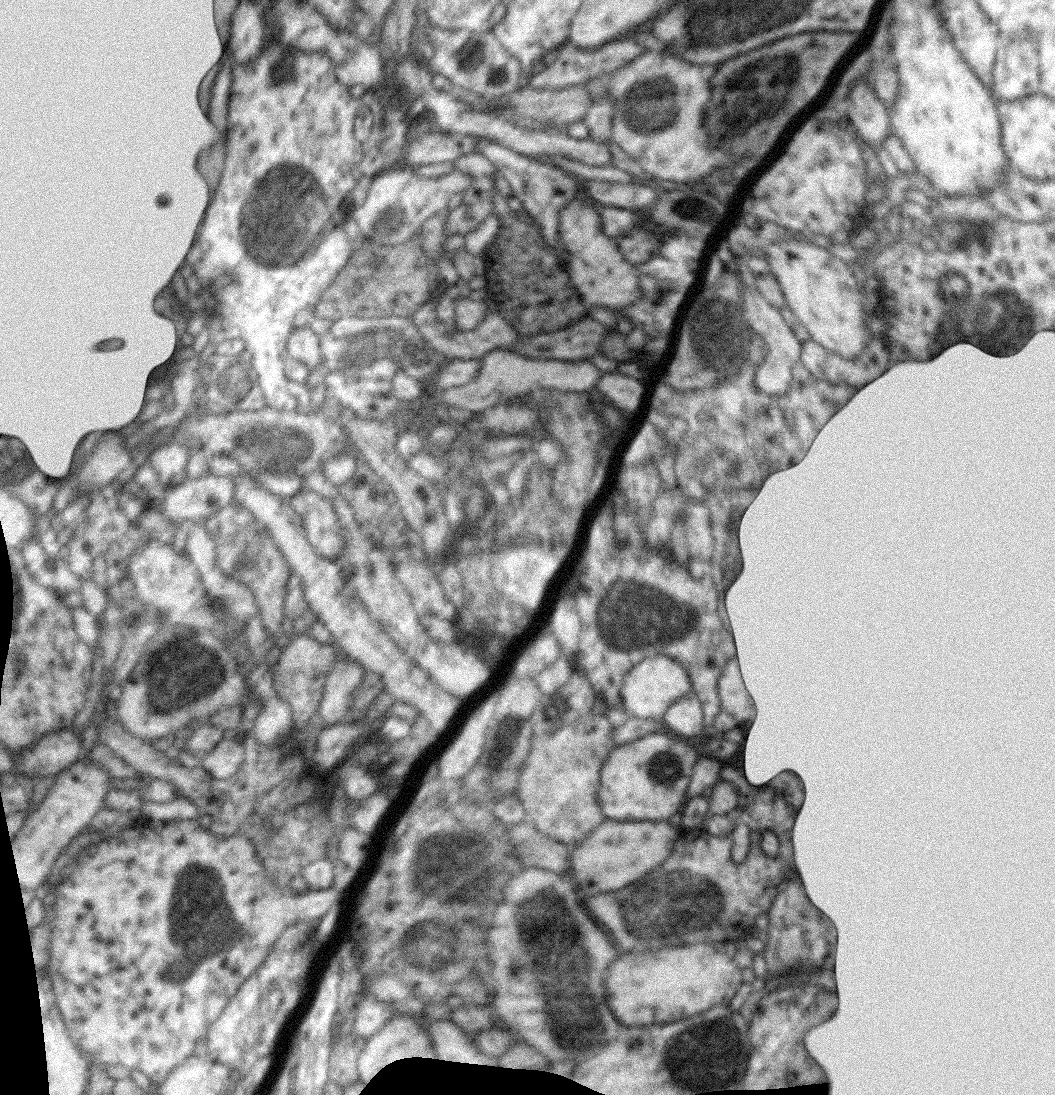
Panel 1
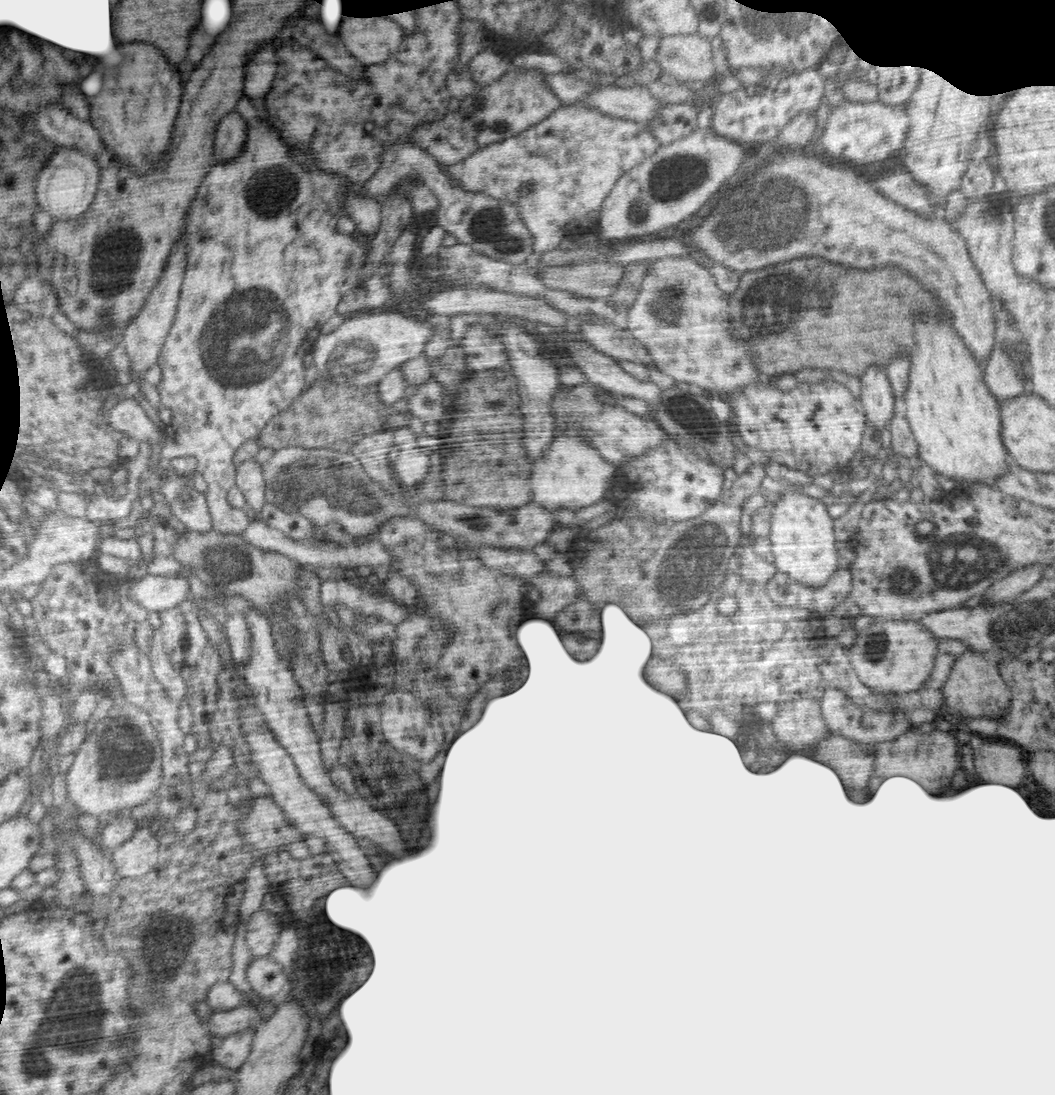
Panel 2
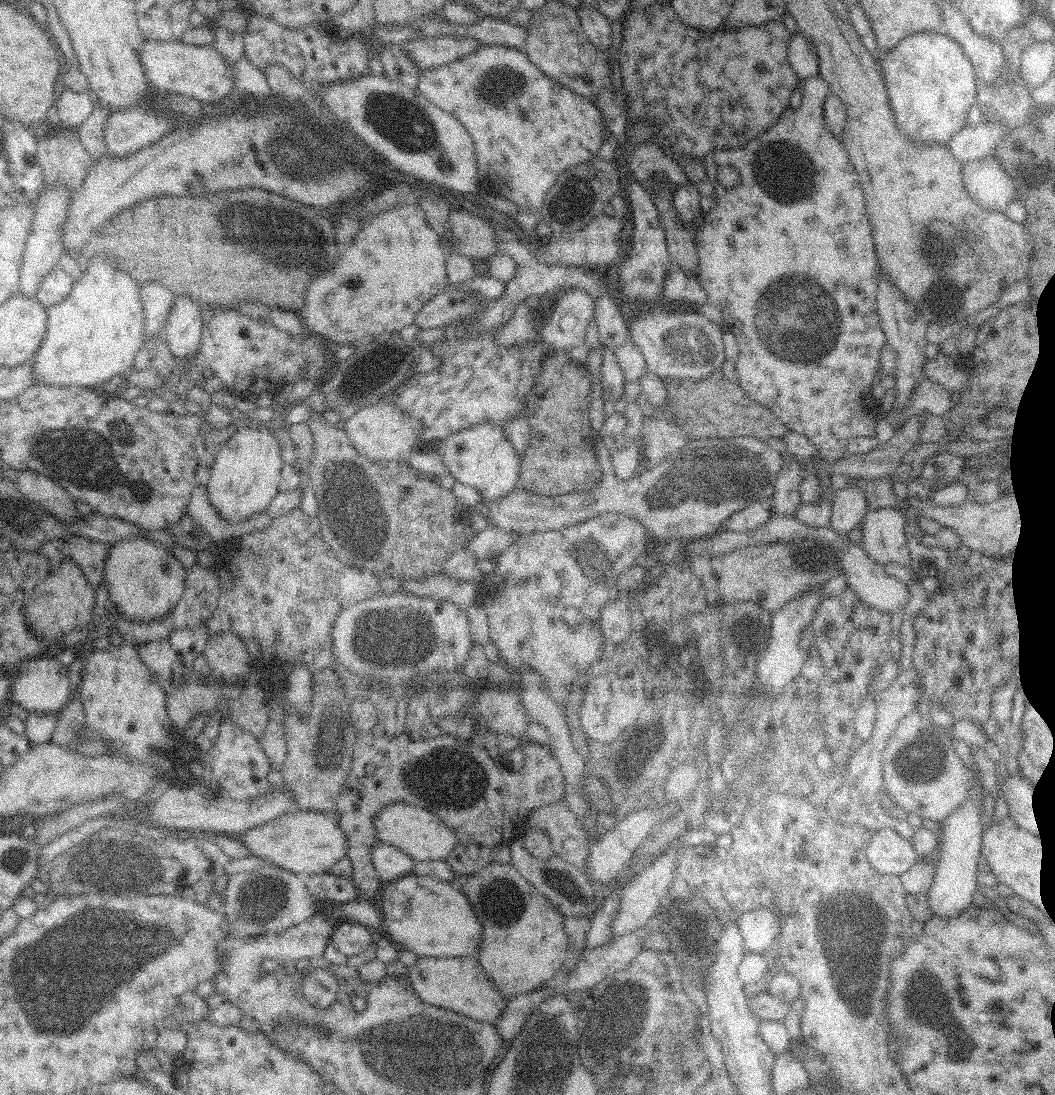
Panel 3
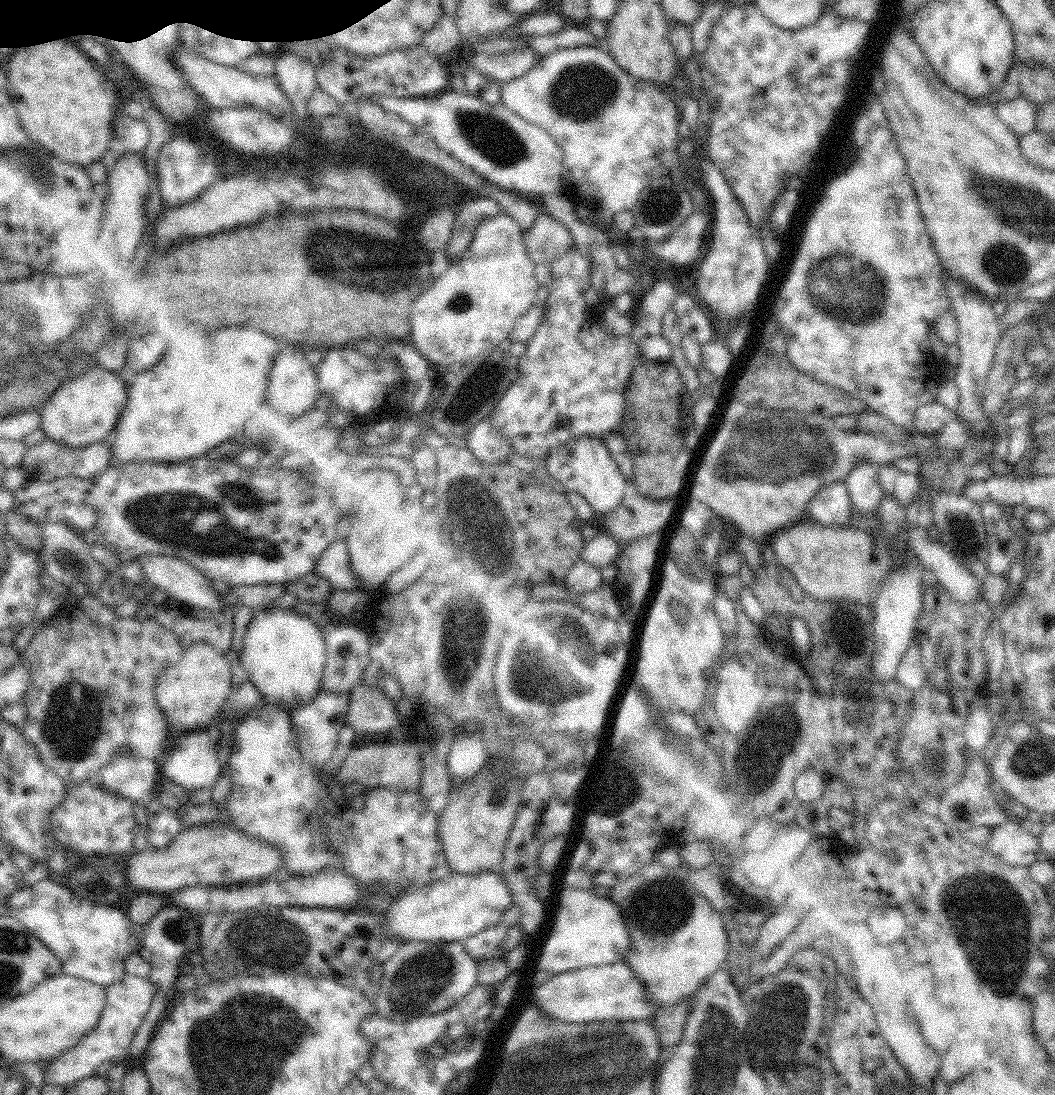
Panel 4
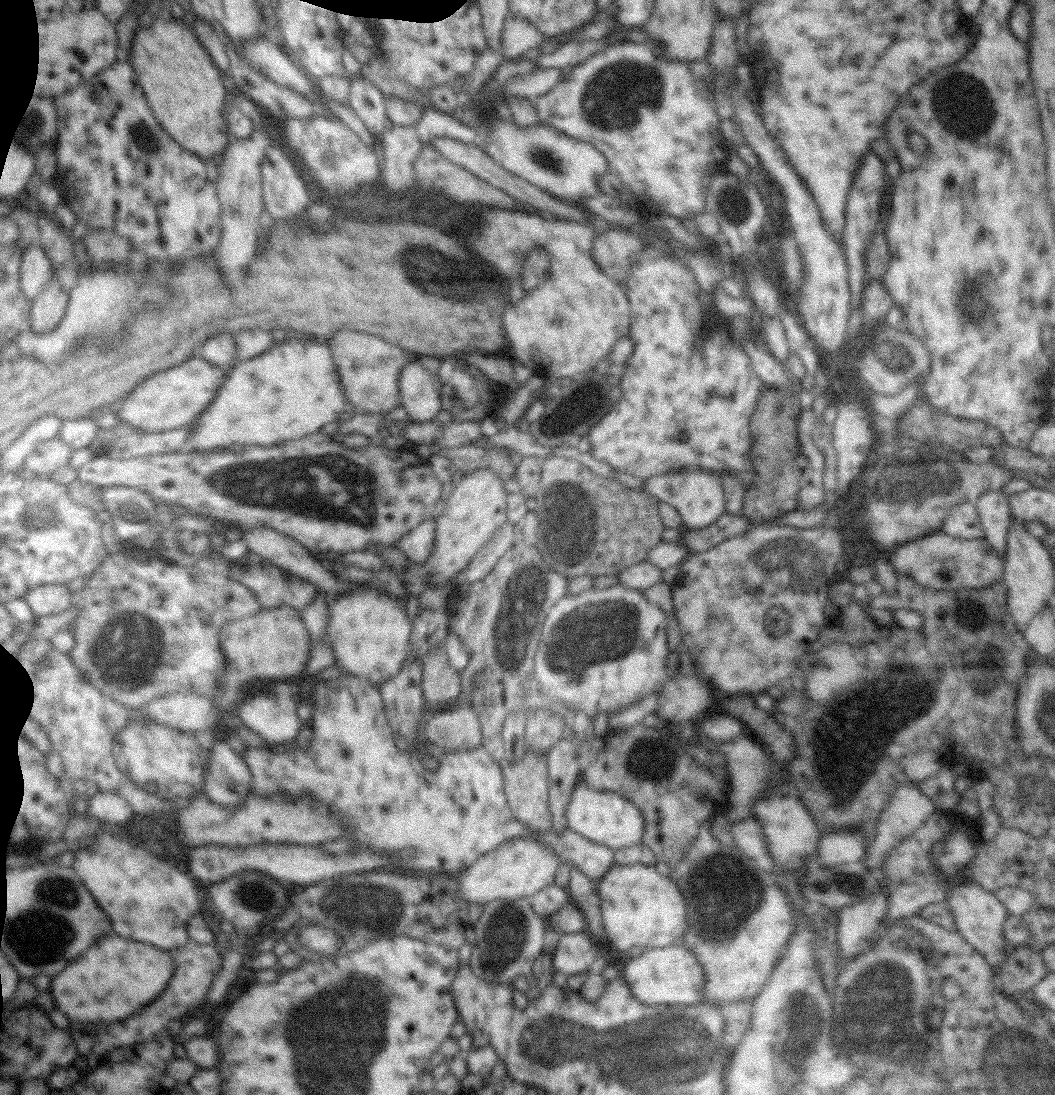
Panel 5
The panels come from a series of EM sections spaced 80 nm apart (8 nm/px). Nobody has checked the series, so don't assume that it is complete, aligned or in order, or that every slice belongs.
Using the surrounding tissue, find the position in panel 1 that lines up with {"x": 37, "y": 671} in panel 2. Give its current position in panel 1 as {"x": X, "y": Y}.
{"x": 73, "y": 618}

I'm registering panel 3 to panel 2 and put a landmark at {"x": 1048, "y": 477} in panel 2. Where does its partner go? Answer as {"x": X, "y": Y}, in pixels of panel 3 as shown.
{"x": 2, "y": 362}

